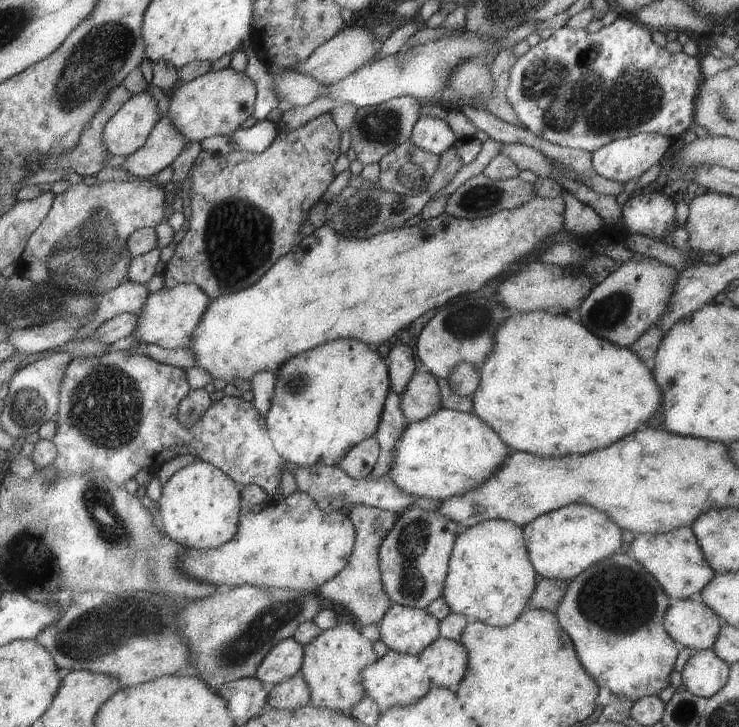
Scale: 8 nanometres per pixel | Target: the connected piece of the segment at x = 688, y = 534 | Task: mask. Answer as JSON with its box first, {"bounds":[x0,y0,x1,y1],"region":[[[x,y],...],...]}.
{"bounds":[632,525,715,599],"region":[[[690,525],[665,533],[632,534],[632,554],[652,574],[660,586],[674,598],[685,599],[700,596],[704,585],[712,580],[715,570],[706,562],[696,535]]]}

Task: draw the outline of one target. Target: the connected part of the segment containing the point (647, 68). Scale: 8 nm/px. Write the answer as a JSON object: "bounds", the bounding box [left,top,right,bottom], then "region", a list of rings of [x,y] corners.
{"bounds":[505,17,704,153],"region":[[[619,17],[609,26],[602,27],[596,32],[590,32],[587,28],[573,29],[566,26],[556,29],[547,40],[542,39],[536,46],[530,47],[526,54],[518,57],[510,71],[511,82],[505,89],[507,102],[515,110],[526,129],[544,140],[563,147],[584,149],[592,153],[609,142],[616,139],[625,139],[638,133],[656,133],[674,140],[694,125],[696,94],[700,90],[700,84],[703,82],[704,76],[700,71],[700,60],[698,58],[690,56],[684,51],[679,53],[669,52],[666,47],[658,46],[653,37],[652,31],[639,21],[633,22],[630,18]]]}

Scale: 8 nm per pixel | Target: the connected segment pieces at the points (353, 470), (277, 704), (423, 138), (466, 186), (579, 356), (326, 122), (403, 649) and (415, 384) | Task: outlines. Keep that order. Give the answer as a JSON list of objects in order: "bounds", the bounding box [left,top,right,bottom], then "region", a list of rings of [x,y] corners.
[{"bounds":[337,437,381,478],"region":[[[368,437],[353,446],[337,465],[350,478],[367,478],[378,462],[380,453],[381,446],[378,439]]]},{"bounds":[267,672,311,710],"region":[[[300,672],[267,690],[267,706],[274,709],[296,710],[310,705],[311,690]]]},{"bounds":[411,115,459,155],"region":[[[422,115],[411,132],[411,141],[422,150],[441,155],[459,139],[446,120]]]},{"bounds":[445,173,535,219],"region":[[[480,173],[464,182],[447,197],[445,212],[459,219],[481,219],[503,210],[510,210],[526,204],[535,194],[535,186],[519,177],[504,180],[491,179]]]},{"bounds":[473,310,663,456],"region":[[[537,310],[527,313],[518,312],[510,314],[508,320],[504,320],[496,329],[492,352],[489,352],[488,358],[481,367],[480,386],[473,394],[473,412],[480,420],[483,420],[493,431],[496,431],[500,438],[508,447],[514,450],[524,450],[524,452],[534,452],[540,456],[570,456],[570,454],[584,454],[592,450],[606,448],[608,444],[614,444],[626,434],[636,430],[636,424],[642,424],[649,420],[656,412],[662,408],[663,393],[653,379],[653,372],[642,360],[634,354],[629,347],[621,347],[612,344],[606,339],[596,336],[591,330],[588,330],[574,315],[564,313],[554,313],[550,310]]]},{"bounds":[162,113,341,299],"region":[[[325,113],[296,129],[278,128],[277,137],[261,153],[234,151],[223,155],[203,150],[189,170],[192,220],[162,273],[164,286],[194,283],[215,299],[259,281],[282,255],[304,238],[301,226],[309,221],[310,209],[323,200],[328,185],[335,179],[334,163],[341,154],[340,134],[332,115]]]},{"bounds":[378,603,441,655],"region":[[[394,603],[378,624],[380,640],[403,655],[420,654],[441,636],[439,620],[426,609],[405,607]]]},{"bounds":[400,371,441,422],"region":[[[428,371],[414,372],[400,396],[400,408],[408,422],[422,420],[441,408],[438,378]]]}]

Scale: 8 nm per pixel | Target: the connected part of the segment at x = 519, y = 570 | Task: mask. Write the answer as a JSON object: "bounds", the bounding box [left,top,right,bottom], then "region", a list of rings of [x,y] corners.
{"bounds":[440,519,538,627],"region":[[[488,519],[467,528],[455,538],[440,598],[452,613],[505,627],[526,610],[538,578],[528,556],[523,527],[502,519]]]}

